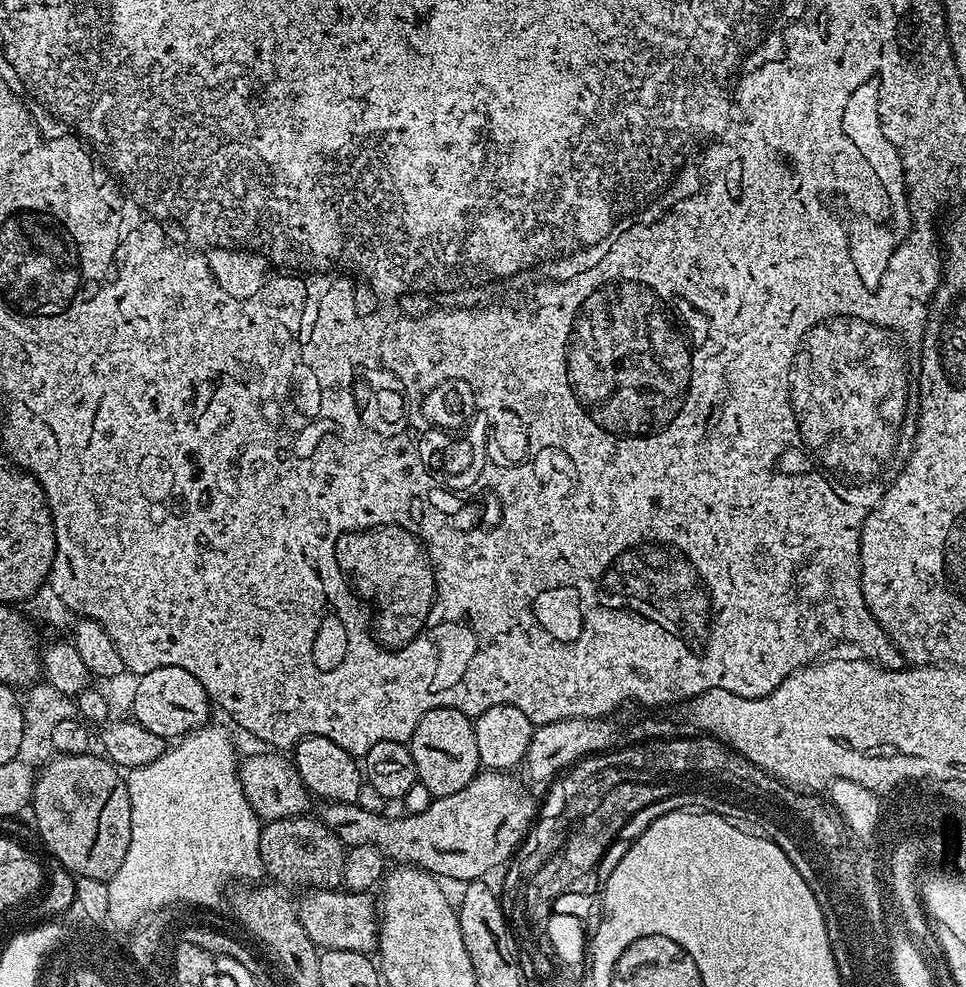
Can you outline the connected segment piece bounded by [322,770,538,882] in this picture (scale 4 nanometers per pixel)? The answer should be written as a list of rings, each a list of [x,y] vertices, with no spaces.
[[[481,770],[476,777],[462,790],[454,794],[446,794],[433,799],[430,806],[421,812],[404,814],[401,820],[395,820],[389,814],[362,810],[359,804],[333,804],[322,813],[322,819],[334,835],[346,846],[357,848],[363,844],[372,844],[385,858],[399,862],[404,866],[423,868],[424,871],[435,873],[437,877],[449,876],[452,880],[467,882],[487,877],[491,868],[504,864],[515,857],[519,847],[524,843],[532,825],[537,818],[538,800],[531,796],[512,774],[500,770]]]

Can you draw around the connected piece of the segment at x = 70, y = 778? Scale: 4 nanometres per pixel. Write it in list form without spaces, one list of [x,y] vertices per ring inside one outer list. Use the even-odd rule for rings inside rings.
[[[91,751],[69,756],[53,755],[39,769],[32,791],[30,812],[36,815],[36,828],[40,831],[41,842],[48,847],[49,854],[56,859],[59,867],[67,868],[75,877],[98,878],[107,882],[114,874],[118,874],[118,866],[122,866],[122,858],[126,858],[126,850],[130,850],[130,794],[128,781],[121,769],[103,755],[92,755]]]

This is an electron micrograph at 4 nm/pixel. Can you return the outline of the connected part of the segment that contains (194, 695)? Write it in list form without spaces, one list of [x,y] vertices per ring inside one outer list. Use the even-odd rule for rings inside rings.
[[[158,666],[158,670],[150,670],[135,682],[137,684],[132,692],[130,716],[137,724],[146,726],[150,734],[179,738],[209,723],[211,716],[208,715],[214,712],[214,705],[202,682],[198,682],[190,670],[182,670],[182,666]]]

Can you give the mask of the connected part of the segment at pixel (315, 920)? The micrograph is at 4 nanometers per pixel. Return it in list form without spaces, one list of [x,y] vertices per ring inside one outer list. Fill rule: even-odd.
[[[317,888],[303,893],[298,900],[298,911],[306,934],[321,950],[350,950],[372,954],[380,942],[380,922],[377,901],[371,900],[368,892],[350,892]]]

